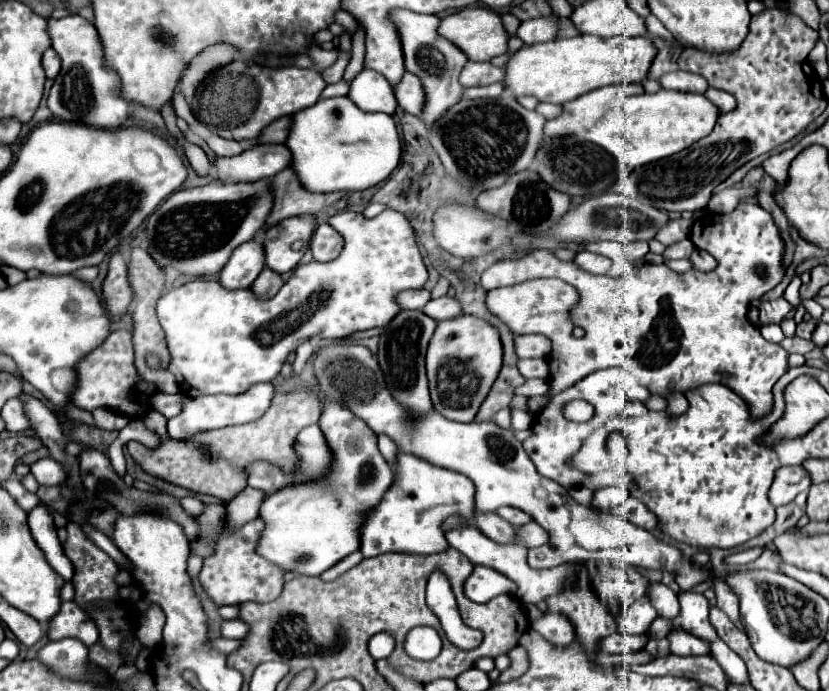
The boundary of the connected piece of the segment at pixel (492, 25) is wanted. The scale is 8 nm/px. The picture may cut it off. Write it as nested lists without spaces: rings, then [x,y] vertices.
[[[482,5],[464,7],[452,15],[446,15],[438,25],[438,35],[456,45],[470,61],[490,61],[496,55],[508,53],[508,33],[502,25],[500,15]]]

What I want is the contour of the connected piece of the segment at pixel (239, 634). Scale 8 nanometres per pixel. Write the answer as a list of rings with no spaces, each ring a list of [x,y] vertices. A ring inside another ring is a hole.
[[[232,619],[232,621],[222,623],[222,637],[228,637],[228,639],[244,639],[248,631],[250,627],[242,619]]]

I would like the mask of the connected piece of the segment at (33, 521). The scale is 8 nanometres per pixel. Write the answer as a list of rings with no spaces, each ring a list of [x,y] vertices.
[[[38,503],[30,513],[28,513],[28,525],[32,531],[34,541],[38,543],[38,547],[44,551],[46,561],[56,569],[56,573],[64,579],[70,581],[72,579],[72,565],[68,561],[68,557],[62,551],[62,545],[58,541],[56,535],[56,525],[52,519],[52,511],[46,503]]]

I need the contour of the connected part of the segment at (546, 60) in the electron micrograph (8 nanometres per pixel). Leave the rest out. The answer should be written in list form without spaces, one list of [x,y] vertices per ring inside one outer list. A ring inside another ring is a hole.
[[[576,35],[572,39],[556,39],[550,43],[524,45],[510,55],[506,65],[506,87],[520,95],[534,95],[548,103],[566,103],[584,93],[606,85],[632,85],[648,77],[656,57],[656,47],[648,37],[590,37]]]

